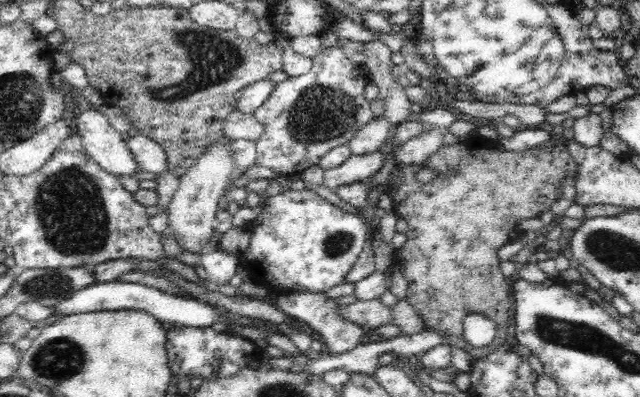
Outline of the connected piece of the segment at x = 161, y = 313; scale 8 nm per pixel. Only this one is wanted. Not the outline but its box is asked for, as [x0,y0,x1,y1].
[54,280,223,327]

